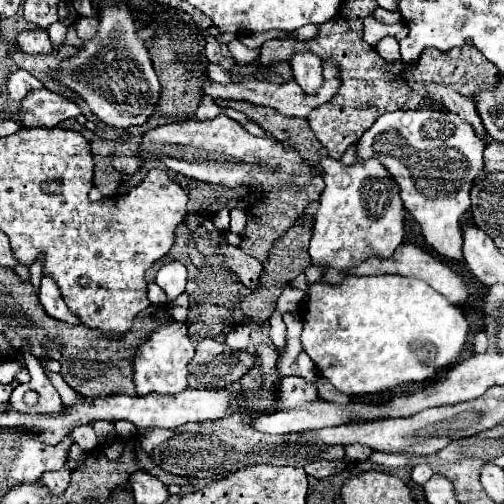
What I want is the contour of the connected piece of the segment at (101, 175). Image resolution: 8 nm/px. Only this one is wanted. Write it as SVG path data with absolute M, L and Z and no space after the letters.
M96 154L96 166L94 166L94 188L102 192L104 198L114 196L116 188L120 186L120 174L112 166L112 160L108 156Z

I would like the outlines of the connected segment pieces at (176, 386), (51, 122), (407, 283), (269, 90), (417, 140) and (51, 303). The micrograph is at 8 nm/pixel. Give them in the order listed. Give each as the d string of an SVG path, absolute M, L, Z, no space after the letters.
M172 322L160 326L148 344L142 344L134 358L134 384L138 396L146 396L152 392L158 394L178 394L188 388L188 364L194 356L194 342L188 338L186 324Z
M46 88L32 90L26 96L22 108L8 106L6 112L10 112L12 114L10 118L22 122L24 126L48 126L48 128L56 126L62 120L80 116L80 108L74 100L64 98Z
M388 274L350 276L338 286L322 282L310 284L302 322L302 346L306 354L314 360L318 372L348 396L378 394L382 390L392 390L404 384L424 382L438 370L458 362L468 336L466 316L442 294L422 280Z
M324 62L324 86L322 90L318 90L318 94L302 94L302 88L296 84L296 82L286 82L286 84L272 84L272 82L266 82L266 80L244 80L240 84L216 84L216 82L210 82L206 86L206 96L212 96L212 98L228 98L228 100L246 100L246 102L252 102L252 104L258 104L258 106L268 106L268 108L274 108L276 112L282 112L286 116L300 116L300 118L306 118L310 114L310 110L314 110L316 106L324 104L328 98L332 98L340 86L340 80L338 80L338 70L334 68L332 62Z
M394 110L382 114L370 130L364 132L356 146L356 158L366 162L376 158L394 182L400 188L400 198L404 208L412 214L412 218L420 224L426 242L444 258L448 260L462 260L462 232L460 232L460 218L470 210L470 188L476 176L482 174L484 168L484 152L486 142L476 138L470 124L456 118L448 110Z
M50 274L42 276L38 298L40 298L40 304L44 306L48 316L52 316L56 320L62 320L62 322L68 322L68 324L78 324L78 318L64 304L64 300L60 296L60 290L58 290L58 284L54 282L54 278Z

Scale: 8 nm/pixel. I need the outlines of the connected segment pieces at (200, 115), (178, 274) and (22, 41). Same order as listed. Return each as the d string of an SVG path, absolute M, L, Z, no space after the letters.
M204 98L204 102L198 106L196 120L200 120L200 122L212 120L212 118L216 118L218 114L220 114L220 108L218 108L214 102L210 102L210 98Z
M170 262L166 266L160 268L160 272L156 274L156 284L166 292L168 300L174 302L186 286L186 268L180 262Z
M26 30L18 36L18 48L24 54L50 54L52 52L52 44L48 40L46 30Z

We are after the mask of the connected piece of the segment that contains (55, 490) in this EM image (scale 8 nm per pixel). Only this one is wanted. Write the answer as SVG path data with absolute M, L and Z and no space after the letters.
M64 468L62 472L44 474L42 482L44 482L44 486L48 488L48 492L50 492L52 496L60 496L60 494L64 494L64 490L66 490L68 484L70 484L70 470Z

